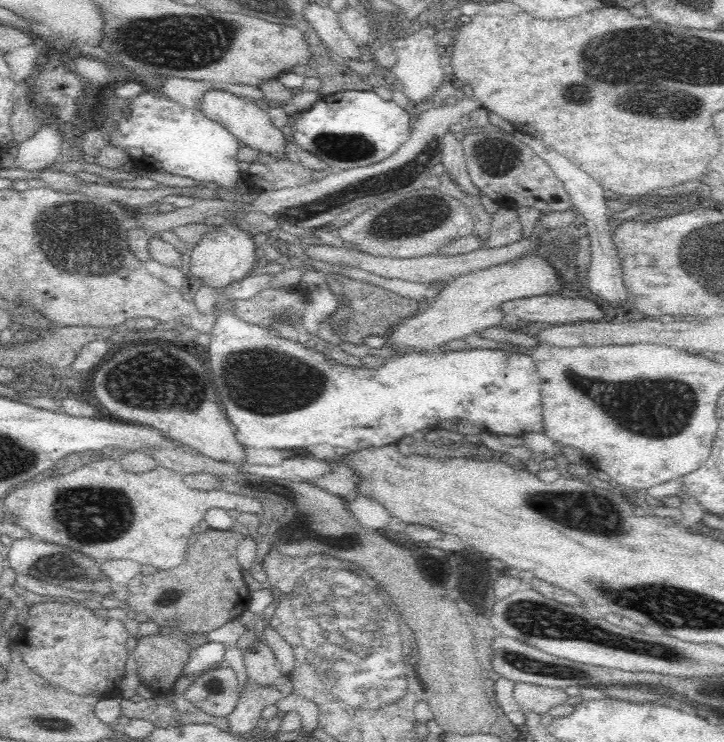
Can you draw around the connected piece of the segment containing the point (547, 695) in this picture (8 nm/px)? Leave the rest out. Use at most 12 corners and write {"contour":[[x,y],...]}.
{"contour":[[517,682],[513,697],[522,710],[545,714],[564,703],[559,688]]}

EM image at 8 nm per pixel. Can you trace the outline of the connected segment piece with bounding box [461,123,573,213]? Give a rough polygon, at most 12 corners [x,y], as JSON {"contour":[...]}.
{"contour":[[488,123],[461,140],[472,184],[500,207],[568,210],[527,144]]}

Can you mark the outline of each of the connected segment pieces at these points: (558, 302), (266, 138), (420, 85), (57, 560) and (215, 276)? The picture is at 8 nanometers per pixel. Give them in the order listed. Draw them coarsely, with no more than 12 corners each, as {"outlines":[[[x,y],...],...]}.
{"outlines":[[[542,294],[502,302],[524,323],[562,325],[603,318],[590,300]],[[223,89],[198,110],[242,144],[284,158],[284,135],[266,107]],[[432,24],[390,40],[387,72],[407,100],[431,100],[445,82]],[[13,540],[5,559],[16,577],[94,591],[113,584],[100,563],[72,548]],[[229,225],[193,246],[190,271],[224,287],[261,262],[251,234]]]}

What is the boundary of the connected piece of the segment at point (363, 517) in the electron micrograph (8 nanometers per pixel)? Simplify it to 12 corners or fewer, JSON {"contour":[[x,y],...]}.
{"contour":[[368,495],[346,503],[352,516],[370,531],[389,524],[388,509]]}

